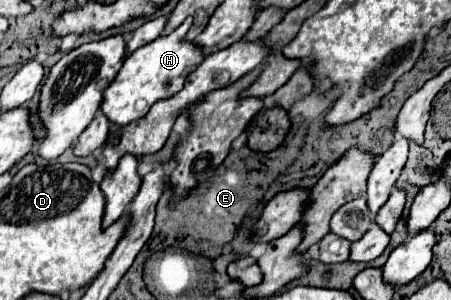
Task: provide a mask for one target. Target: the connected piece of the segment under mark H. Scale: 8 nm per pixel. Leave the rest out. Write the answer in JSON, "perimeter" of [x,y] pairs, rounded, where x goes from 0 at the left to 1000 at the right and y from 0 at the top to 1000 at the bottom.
{"perimeter":[[[412,60],[373,120],[355,120],[341,140],[319,147],[315,160],[279,187],[271,233],[262,240],[253,273],[235,293],[231,340],[222,353],[222,367],[244,393],[244,407],[279,420],[297,400],[310,400],[328,380],[337,347],[346,347],[350,333],[381,327],[408,293],[408,267],[439,227],[439,207],[457,193],[452,160],[443,147],[435,147],[430,133],[412,133],[426,73],[430,60]]]}

